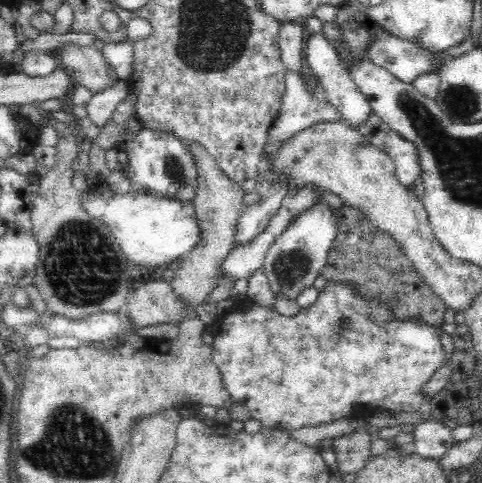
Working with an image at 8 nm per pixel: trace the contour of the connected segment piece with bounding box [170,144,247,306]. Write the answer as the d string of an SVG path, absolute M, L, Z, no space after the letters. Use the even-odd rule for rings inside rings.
M187 144L187 146L194 155L200 176L196 202L193 204L194 221L199 229L200 239L190 252L186 252L180 258L181 265L170 281L180 296L184 296L184 299L197 306L202 304L215 288L214 276L220 270L220 262L236 245L235 235L242 209L245 207L247 192L243 191L241 184L227 178L200 145Z

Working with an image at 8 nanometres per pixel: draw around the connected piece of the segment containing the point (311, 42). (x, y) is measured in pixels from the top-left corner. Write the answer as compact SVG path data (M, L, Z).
M314 33L306 41L305 45L307 49L304 49L304 54L307 55L311 72L318 78L318 82L323 85L329 104L338 112L343 122L346 122L353 129L359 130L361 126L368 122L373 112L370 101L360 92L352 77L348 76L346 71L340 69L340 65L336 61L336 49L332 47L332 44L327 41L323 34Z

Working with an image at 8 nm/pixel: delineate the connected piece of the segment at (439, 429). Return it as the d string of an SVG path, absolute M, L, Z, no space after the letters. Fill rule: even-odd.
M434 418L416 425L412 433L415 440L415 454L422 458L436 461L456 444L452 429Z

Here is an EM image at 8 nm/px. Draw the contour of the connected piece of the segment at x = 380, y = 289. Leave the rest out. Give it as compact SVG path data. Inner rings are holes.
M343 204L341 208L332 210L337 230L321 272L322 278L328 284L348 285L357 300L373 308L381 306L392 321L410 321L435 328L442 325L447 309L428 289L420 274L414 272L410 262L403 258L392 238L374 230L369 219L359 209Z

